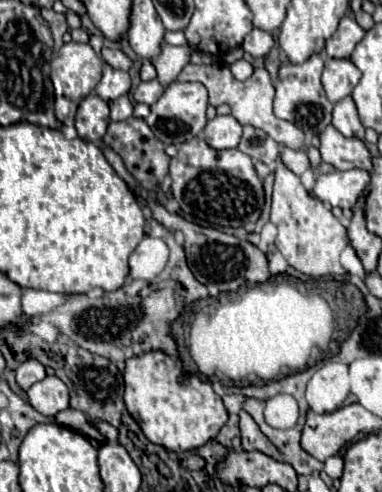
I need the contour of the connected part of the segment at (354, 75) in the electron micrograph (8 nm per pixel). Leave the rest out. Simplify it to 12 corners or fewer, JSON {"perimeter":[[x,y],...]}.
{"perimeter":[[328,58],[322,74],[332,104],[346,98],[362,72],[350,60]]}

